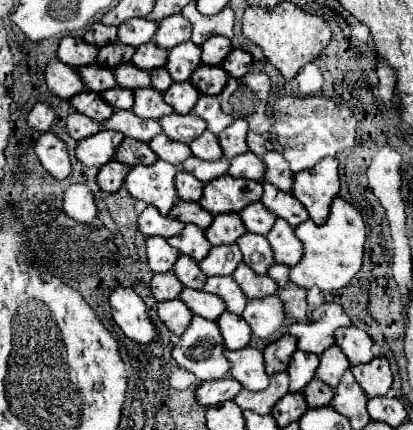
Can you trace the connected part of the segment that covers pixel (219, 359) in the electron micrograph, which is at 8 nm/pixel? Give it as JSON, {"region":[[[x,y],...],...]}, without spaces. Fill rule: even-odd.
{"region":[[[192,317],[188,329],[180,335],[178,345],[172,349],[174,361],[186,371],[194,373],[200,381],[222,379],[228,375],[226,357],[222,357],[222,335],[214,321]]]}

